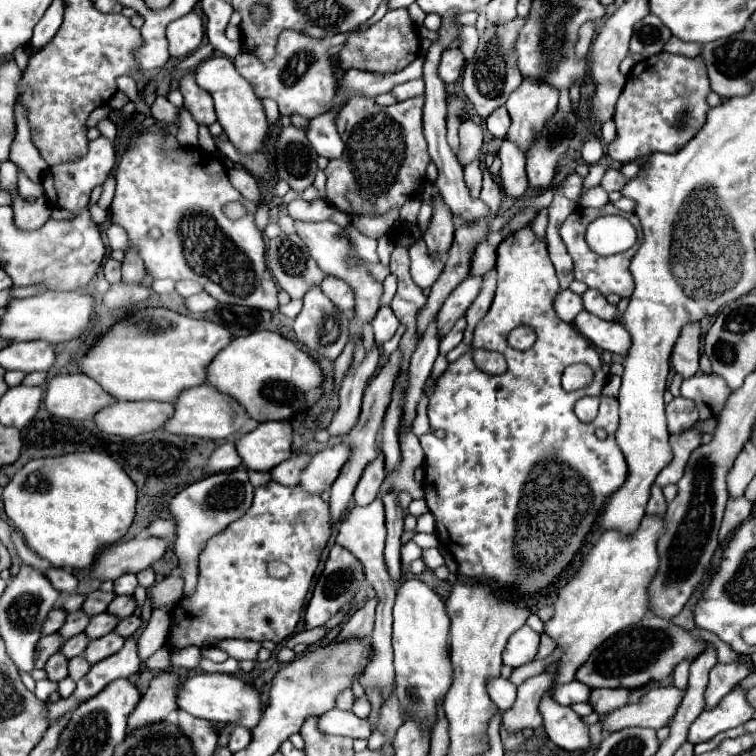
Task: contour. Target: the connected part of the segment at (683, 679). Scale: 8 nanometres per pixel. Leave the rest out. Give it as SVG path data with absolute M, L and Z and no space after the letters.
M685 659L679 663L673 672L673 684L679 689L686 689L688 683L689 669L693 659Z

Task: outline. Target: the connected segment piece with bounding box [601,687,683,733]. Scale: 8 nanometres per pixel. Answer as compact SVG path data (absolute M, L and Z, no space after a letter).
M651 687L637 703L625 705L601 719L601 727L609 733L625 727L661 729L673 717L681 699L683 691L675 687Z

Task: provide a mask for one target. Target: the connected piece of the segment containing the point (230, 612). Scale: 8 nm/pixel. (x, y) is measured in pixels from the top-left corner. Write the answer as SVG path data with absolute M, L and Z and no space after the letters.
M269 481L267 485L263 487L257 487L255 489L255 499L253 499L253 505L249 509L247 515L243 515L239 521L231 523L227 527L227 531L211 537L211 541L207 541L201 557L199 557L199 583L197 583L197 589L191 597L185 597L177 603L177 607L171 611L171 627L169 627L169 635L167 635L167 649L173 651L173 649L185 649L187 645L195 645L195 647L213 647L215 643L223 641L223 639L251 639L251 641L275 641L275 643L281 643L283 639L287 639L289 635L293 635L295 631L295 625L301 617L301 609L303 609L303 603L305 603L305 597L309 593L309 587L311 587L311 581L315 577L315 571L317 571L317 565L319 565L319 559L321 559L321 553L323 549L327 547L327 541L331 537L331 513L329 513L329 503L325 503L319 495L309 495L301 489L301 485L297 487L285 487L281 483L275 483L275 481Z

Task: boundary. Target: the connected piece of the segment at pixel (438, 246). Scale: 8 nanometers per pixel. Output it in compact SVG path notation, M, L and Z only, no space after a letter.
M433 195L433 217L431 225L425 231L423 239L433 253L445 253L453 243L453 213L447 209L447 205L441 201L439 195Z

